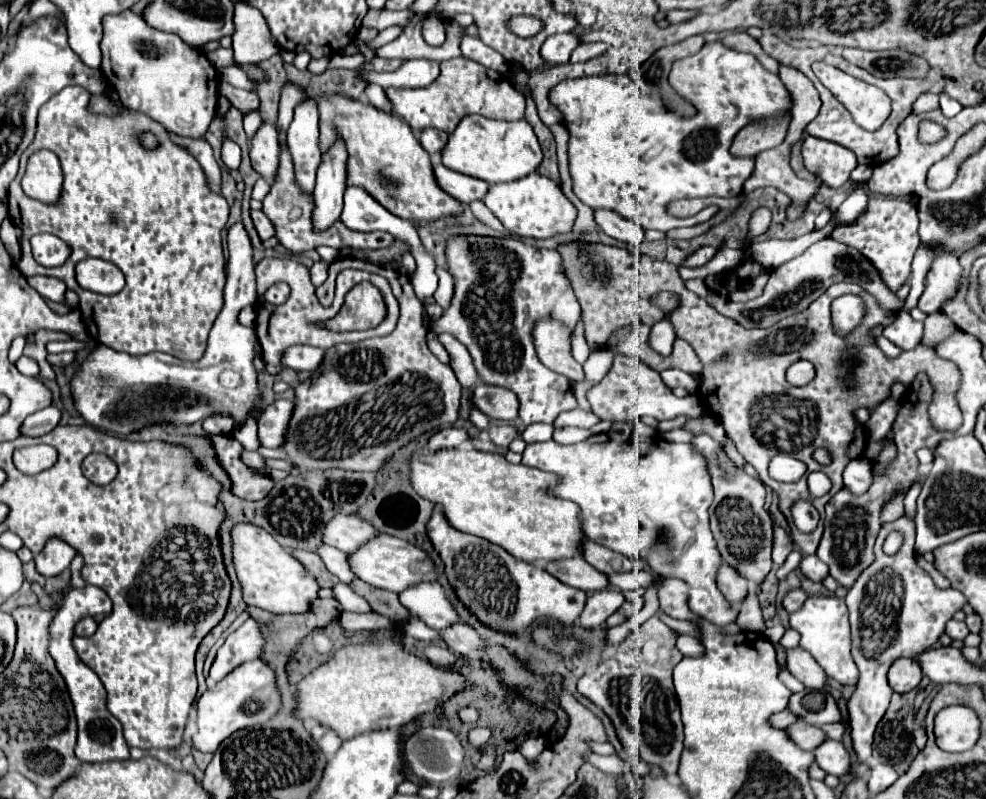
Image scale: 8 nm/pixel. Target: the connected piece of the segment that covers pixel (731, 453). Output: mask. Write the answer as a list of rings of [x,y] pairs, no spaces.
[[[727,436],[726,440],[724,440],[723,446],[724,452],[726,452],[726,456],[738,466],[738,468],[744,468],[744,464],[746,464],[746,460],[742,458],[742,454],[736,450],[736,444],[730,440],[730,437]]]

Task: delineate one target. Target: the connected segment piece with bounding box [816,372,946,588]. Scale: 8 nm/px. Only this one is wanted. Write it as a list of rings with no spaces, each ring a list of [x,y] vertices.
[[[924,372],[916,376],[912,386],[906,390],[898,418],[892,428],[892,436],[898,448],[898,458],[888,466],[884,476],[874,476],[874,482],[870,490],[862,496],[854,496],[848,488],[842,488],[828,504],[826,504],[826,520],[824,520],[824,536],[820,542],[820,548],[816,556],[828,564],[830,576],[838,580],[840,586],[850,588],[862,570],[866,570],[874,562],[874,540],[878,536],[878,530],[882,526],[880,510],[886,500],[890,500],[898,490],[908,490],[912,482],[918,478],[918,448],[936,448],[940,440],[944,440],[944,434],[938,434],[938,430],[932,426],[928,416],[928,406],[932,400],[932,384]]]

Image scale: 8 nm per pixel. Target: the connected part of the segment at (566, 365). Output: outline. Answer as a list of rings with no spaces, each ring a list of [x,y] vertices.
[[[540,318],[540,322],[534,324],[532,336],[542,364],[562,376],[568,376],[570,380],[584,378],[582,366],[572,358],[570,352],[570,330],[562,322],[554,318]]]

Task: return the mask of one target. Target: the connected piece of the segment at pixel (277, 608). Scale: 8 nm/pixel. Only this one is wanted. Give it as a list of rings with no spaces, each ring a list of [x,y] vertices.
[[[236,524],[232,538],[234,564],[248,606],[258,606],[272,614],[302,614],[312,608],[320,590],[316,578],[268,532],[262,532],[262,528],[254,528],[252,524]]]

